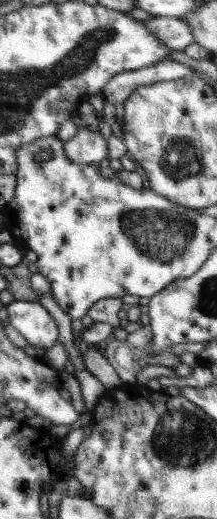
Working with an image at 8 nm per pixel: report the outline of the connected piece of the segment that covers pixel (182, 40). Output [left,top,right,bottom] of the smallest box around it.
[144,16,194,51]

